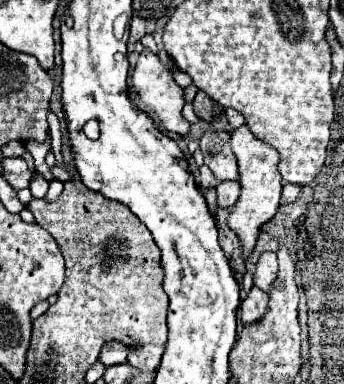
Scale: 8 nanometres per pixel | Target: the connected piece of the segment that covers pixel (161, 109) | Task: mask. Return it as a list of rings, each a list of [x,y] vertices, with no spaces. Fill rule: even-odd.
[[[144,49],[138,57],[138,65],[134,69],[134,89],[138,91],[140,99],[150,107],[150,111],[160,119],[160,123],[178,135],[188,135],[190,133],[190,123],[182,117],[182,107],[184,107],[184,89],[174,81],[172,73],[166,69],[166,65],[148,49]]]

